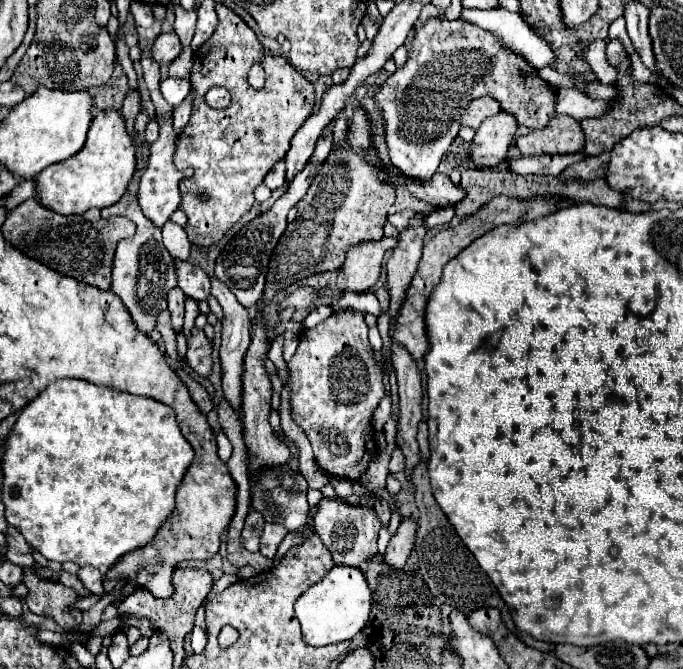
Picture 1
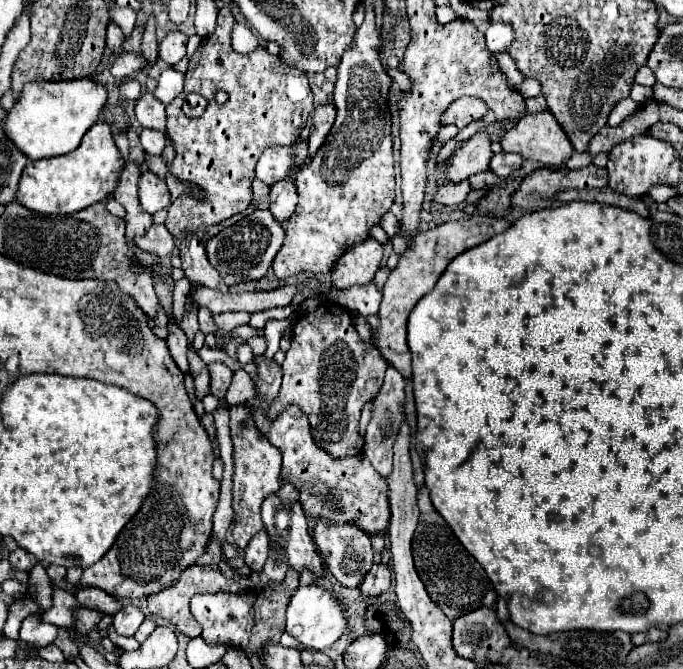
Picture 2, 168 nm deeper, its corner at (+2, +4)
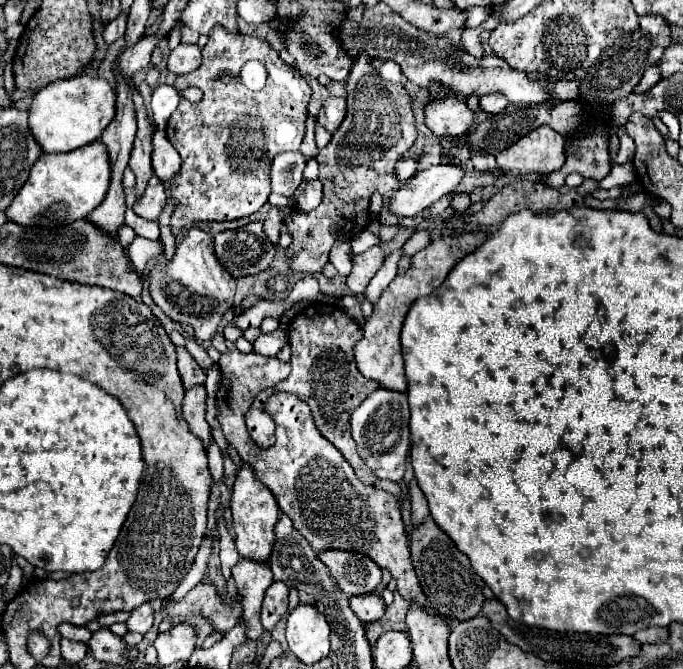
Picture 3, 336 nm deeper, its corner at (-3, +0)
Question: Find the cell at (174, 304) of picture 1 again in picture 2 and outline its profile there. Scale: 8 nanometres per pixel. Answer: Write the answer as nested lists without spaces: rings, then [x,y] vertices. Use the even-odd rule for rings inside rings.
[[[170,320],[168,324],[168,338],[166,338],[170,356],[174,358],[174,362],[178,364],[178,368],[182,372],[188,370],[188,360],[186,360],[186,350],[188,350],[188,340],[182,328],[178,328],[178,324],[174,324],[174,320]]]

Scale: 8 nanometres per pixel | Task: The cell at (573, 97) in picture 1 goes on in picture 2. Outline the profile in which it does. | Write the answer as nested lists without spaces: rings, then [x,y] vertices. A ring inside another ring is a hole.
[[[624,98],[624,100],[620,100],[616,106],[614,106],[614,110],[610,112],[610,116],[608,116],[608,124],[610,126],[618,126],[626,116],[630,116],[632,112],[636,112],[640,106],[632,100],[632,98]]]

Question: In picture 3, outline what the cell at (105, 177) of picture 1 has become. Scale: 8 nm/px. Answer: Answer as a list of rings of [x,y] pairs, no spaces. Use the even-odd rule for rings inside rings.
[[[99,140],[65,154],[43,154],[31,168],[27,182],[7,206],[7,220],[21,226],[57,228],[81,220],[107,192],[107,154]]]

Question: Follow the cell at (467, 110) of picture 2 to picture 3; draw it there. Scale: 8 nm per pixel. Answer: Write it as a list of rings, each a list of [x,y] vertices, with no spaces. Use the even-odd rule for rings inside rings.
[[[445,96],[441,100],[431,100],[425,106],[425,124],[437,136],[459,136],[469,130],[473,124],[473,112],[463,100],[455,100],[455,96]]]

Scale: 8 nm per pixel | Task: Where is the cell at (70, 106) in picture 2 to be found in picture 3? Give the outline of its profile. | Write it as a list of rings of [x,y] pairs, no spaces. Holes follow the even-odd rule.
[[[77,74],[51,82],[33,96],[29,108],[31,132],[35,132],[35,140],[39,140],[43,152],[71,152],[101,136],[115,118],[115,98],[117,94],[109,82],[97,74]]]

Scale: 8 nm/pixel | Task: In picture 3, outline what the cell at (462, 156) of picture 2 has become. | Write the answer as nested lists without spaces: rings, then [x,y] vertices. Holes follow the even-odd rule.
[[[431,166],[409,178],[389,200],[387,210],[395,216],[417,216],[441,196],[449,194],[463,178],[459,166]]]

